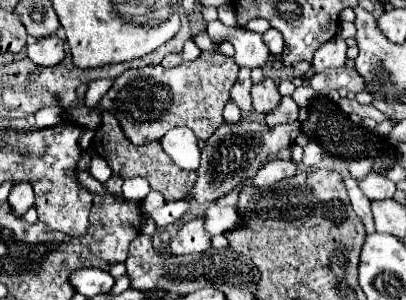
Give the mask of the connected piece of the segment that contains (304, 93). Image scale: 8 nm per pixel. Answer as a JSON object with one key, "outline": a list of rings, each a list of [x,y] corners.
{"outline":[[[299,86],[295,92],[293,92],[293,100],[297,102],[297,106],[307,106],[309,104],[309,100],[311,98],[315,98],[317,94],[315,94],[315,90],[311,88],[311,86]]]}

